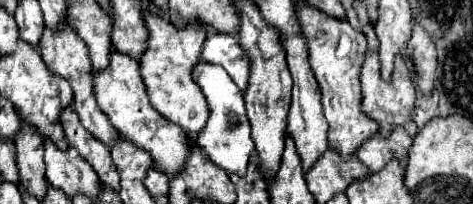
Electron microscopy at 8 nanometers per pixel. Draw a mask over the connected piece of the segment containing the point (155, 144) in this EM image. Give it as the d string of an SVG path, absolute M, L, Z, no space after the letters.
M116 49L110 51L108 59L110 63L106 69L92 71L94 95L100 109L108 115L110 123L120 133L134 139L136 145L140 145L152 155L156 167L162 173L172 173L172 169L180 169L180 165L184 165L184 157L188 155L186 131L172 125L172 121L168 121L166 117L160 117L160 113L156 113L156 109L150 105L148 95L144 93L144 83L140 83L140 71L136 59L132 59L126 53L118 53Z

